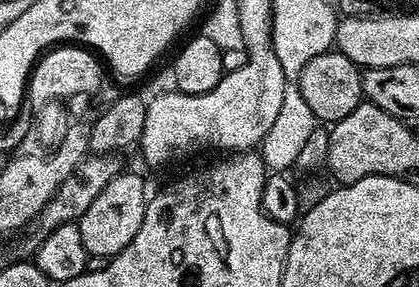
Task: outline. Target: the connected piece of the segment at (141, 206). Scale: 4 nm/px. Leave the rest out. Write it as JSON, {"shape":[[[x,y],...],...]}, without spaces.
{"shape":[[[122,171],[116,176],[87,206],[81,219],[76,221],[79,234],[83,236],[83,246],[90,256],[104,256],[112,258],[118,256],[126,246],[139,234],[139,226],[143,226],[143,214],[147,203],[147,191],[145,192],[145,180],[137,172]]]}

